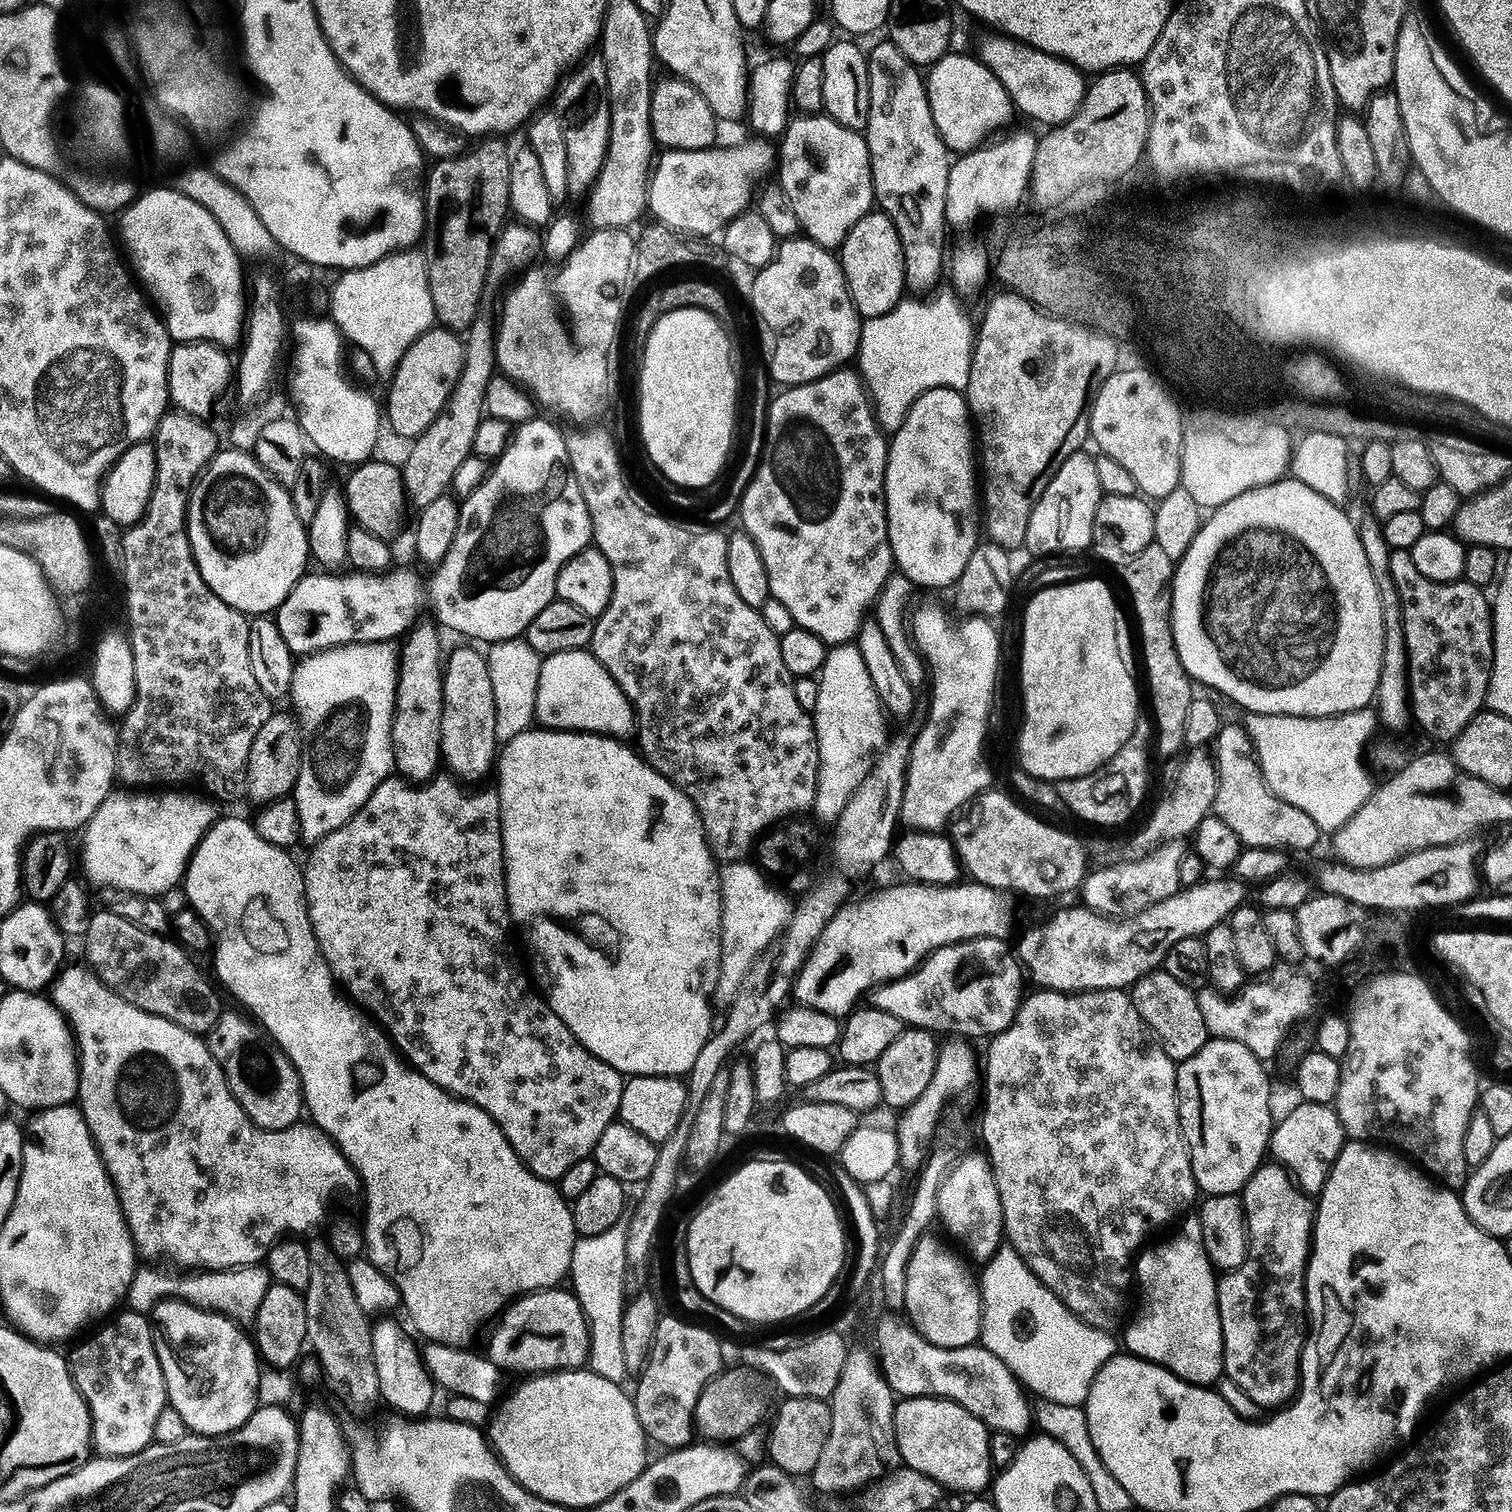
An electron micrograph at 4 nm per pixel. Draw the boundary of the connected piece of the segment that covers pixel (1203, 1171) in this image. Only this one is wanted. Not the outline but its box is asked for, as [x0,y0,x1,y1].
[1176,1038,1274,1197]

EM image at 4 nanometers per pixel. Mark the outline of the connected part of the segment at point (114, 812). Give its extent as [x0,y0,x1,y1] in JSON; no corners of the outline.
[84,790,220,898]

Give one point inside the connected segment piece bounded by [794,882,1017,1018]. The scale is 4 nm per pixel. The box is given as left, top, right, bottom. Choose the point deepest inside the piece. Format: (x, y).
(886, 939)

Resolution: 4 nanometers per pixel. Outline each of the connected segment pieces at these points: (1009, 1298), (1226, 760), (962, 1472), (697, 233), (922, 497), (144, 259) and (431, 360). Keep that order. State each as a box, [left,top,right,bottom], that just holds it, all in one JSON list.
[[982,1246,1118,1406],[1214,724,1322,853],[896,1396,994,1494],[648,139,778,238],[886,388,982,589],[119,186,250,350],[386,326,464,442]]

